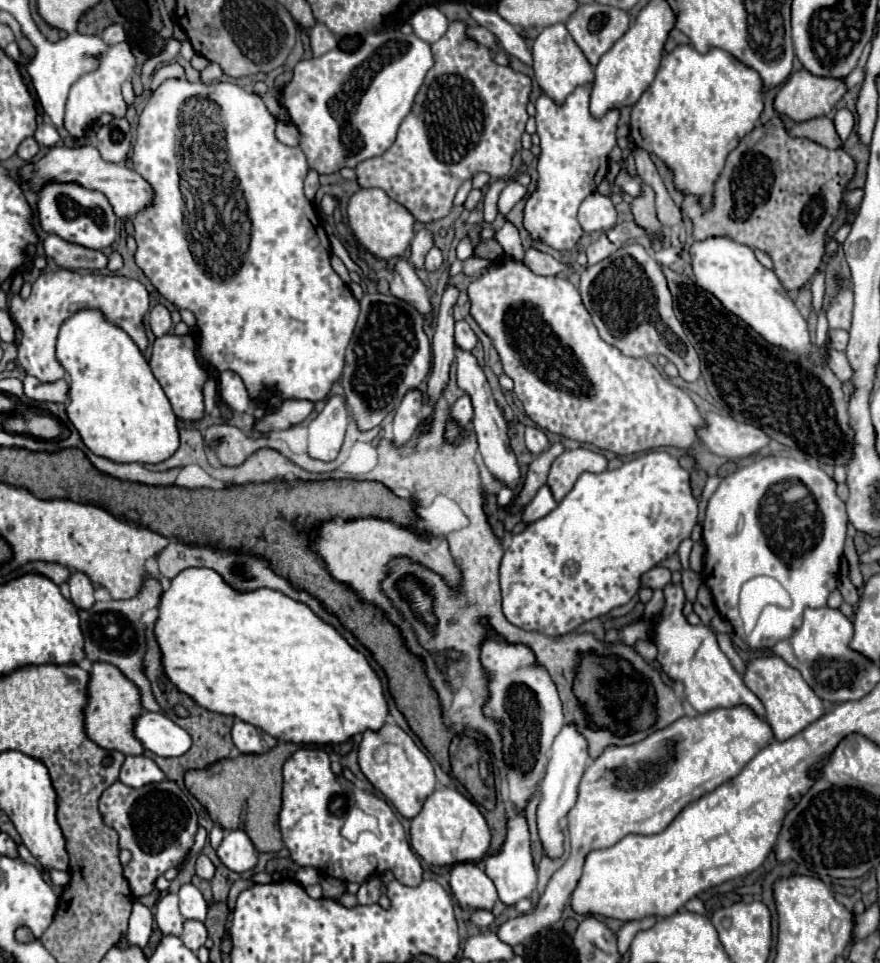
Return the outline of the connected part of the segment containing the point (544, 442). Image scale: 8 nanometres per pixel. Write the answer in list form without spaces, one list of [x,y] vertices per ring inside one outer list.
[[[527,427],[525,429],[525,445],[533,455],[539,455],[541,451],[545,451],[549,447],[549,439],[541,429]]]

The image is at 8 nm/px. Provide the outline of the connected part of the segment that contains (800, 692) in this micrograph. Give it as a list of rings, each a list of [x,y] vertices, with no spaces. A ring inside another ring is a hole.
[[[759,657],[747,665],[745,685],[761,699],[767,711],[767,723],[777,741],[787,741],[789,737],[801,733],[807,725],[815,723],[825,715],[823,701],[813,693],[797,669],[789,667],[781,657]]]

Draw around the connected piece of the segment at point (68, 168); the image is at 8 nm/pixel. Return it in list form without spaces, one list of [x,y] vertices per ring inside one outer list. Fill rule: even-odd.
[[[65,145],[53,147],[37,165],[25,165],[21,169],[21,177],[19,179],[31,181],[35,191],[39,191],[49,181],[59,181],[59,183],[77,181],[79,185],[83,185],[87,189],[101,191],[109,199],[109,203],[113,205],[115,215],[119,219],[133,217],[153,197],[151,185],[139,173],[135,173],[129,167],[125,167],[123,163],[107,163],[107,161],[103,161],[99,151],[95,147],[91,147],[91,145],[83,145],[83,147],[65,147]],[[35,169],[37,169],[37,173],[35,173]]]

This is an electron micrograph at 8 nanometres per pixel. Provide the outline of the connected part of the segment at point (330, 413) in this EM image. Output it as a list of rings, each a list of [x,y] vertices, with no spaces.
[[[331,395],[323,411],[309,423],[309,455],[333,461],[343,445],[349,413],[343,395]]]

